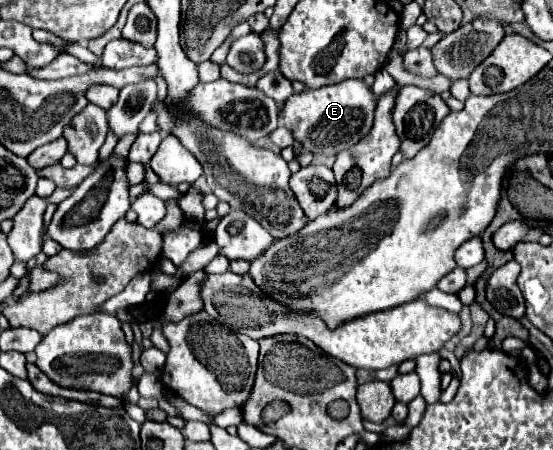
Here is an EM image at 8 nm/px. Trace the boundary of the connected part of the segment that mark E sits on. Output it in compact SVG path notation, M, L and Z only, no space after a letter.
M345 80L335 86L325 86L317 90L303 90L301 94L293 94L291 100L283 104L283 112L279 120L285 128L289 128L297 142L303 144L303 150L315 154L339 154L345 148L355 146L373 126L375 112L375 96L371 88L359 80Z

